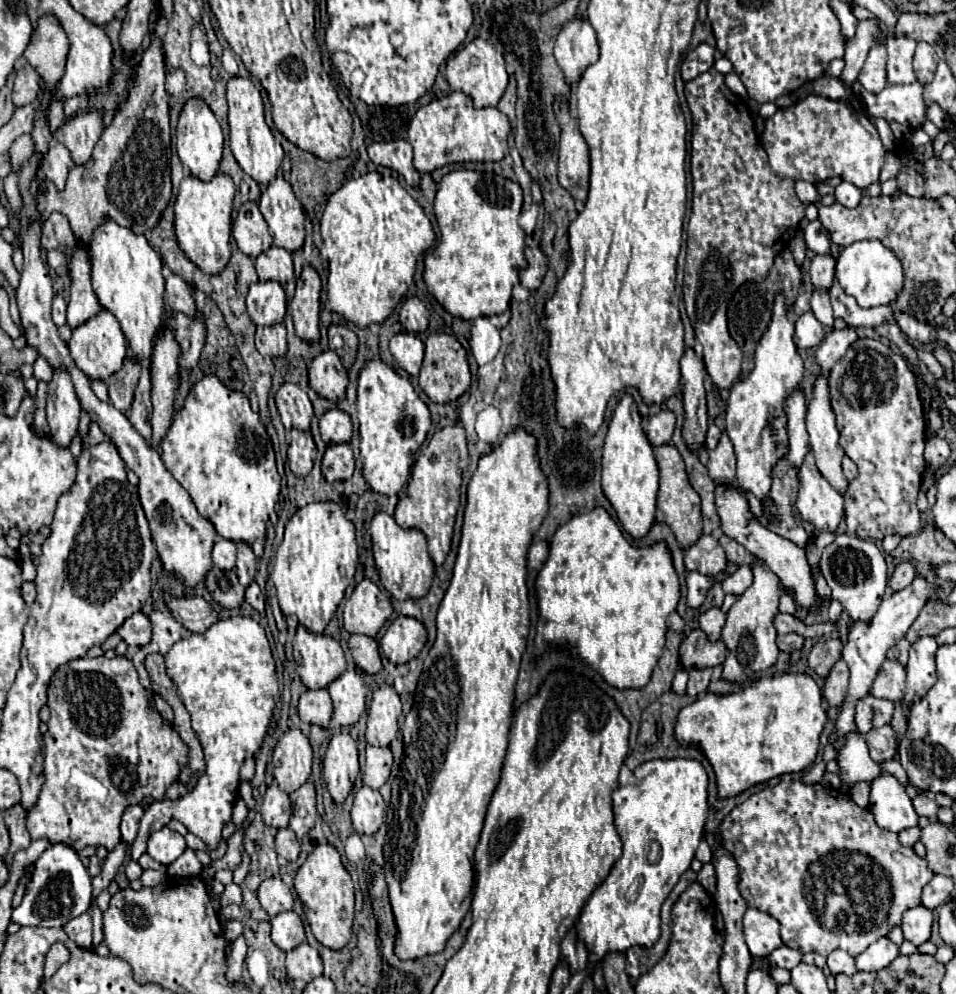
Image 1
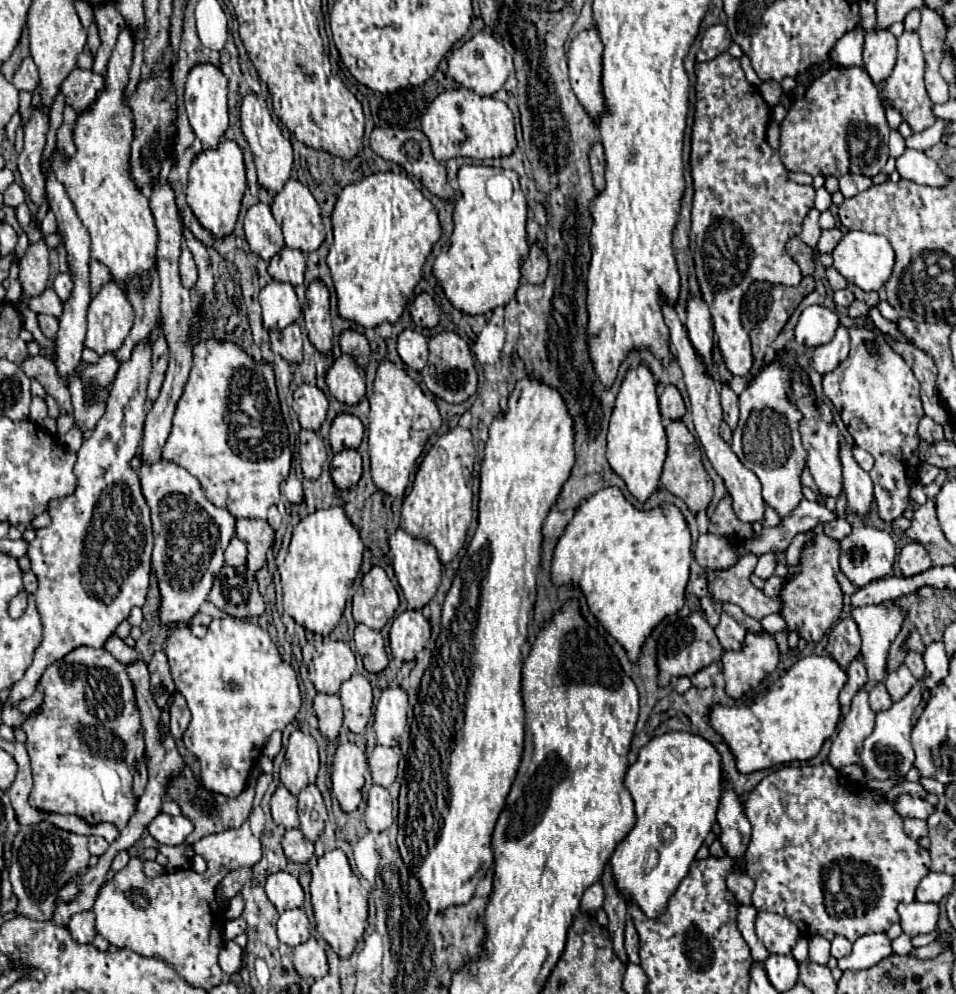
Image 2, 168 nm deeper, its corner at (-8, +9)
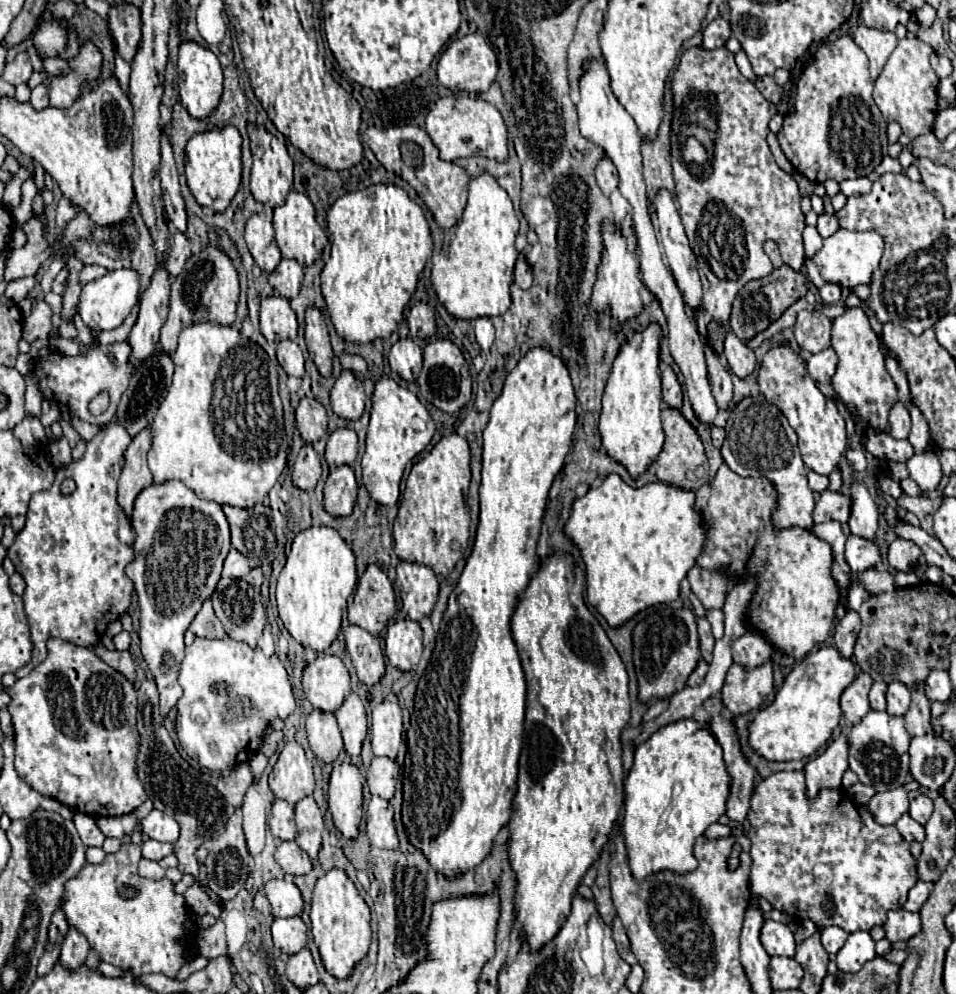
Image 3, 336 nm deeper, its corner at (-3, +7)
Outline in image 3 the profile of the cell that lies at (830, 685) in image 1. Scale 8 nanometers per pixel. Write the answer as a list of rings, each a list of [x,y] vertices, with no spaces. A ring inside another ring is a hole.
[[[857,672],[857,678],[841,694],[843,718],[849,724],[859,724],[859,720],[871,710],[869,700],[867,700],[867,694],[869,694],[871,684],[873,684],[871,676],[867,676],[865,672]]]

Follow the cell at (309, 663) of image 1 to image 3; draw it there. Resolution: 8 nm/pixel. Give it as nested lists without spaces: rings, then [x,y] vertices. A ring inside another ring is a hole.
[[[329,652],[317,654],[315,662],[307,664],[303,670],[303,692],[305,692],[305,698],[313,704],[313,708],[319,708],[323,712],[335,712],[339,704],[345,700],[347,692],[351,692],[351,676],[343,660]]]

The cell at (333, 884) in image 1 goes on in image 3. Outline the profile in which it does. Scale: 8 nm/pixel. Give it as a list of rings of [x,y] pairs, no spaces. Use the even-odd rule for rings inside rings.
[[[329,870],[325,872],[313,888],[311,900],[311,934],[313,942],[319,946],[323,966],[335,978],[347,978],[367,950],[371,942],[371,928],[369,928],[369,906],[361,898],[359,890],[351,882],[345,870]]]

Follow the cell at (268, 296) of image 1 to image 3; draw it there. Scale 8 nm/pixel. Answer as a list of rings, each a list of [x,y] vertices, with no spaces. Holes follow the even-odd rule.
[[[273,294],[261,300],[261,332],[269,344],[277,344],[283,338],[297,338],[297,318],[289,300],[281,294]]]

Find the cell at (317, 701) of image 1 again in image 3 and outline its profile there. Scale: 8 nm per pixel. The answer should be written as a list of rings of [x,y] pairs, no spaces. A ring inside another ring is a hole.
[[[313,710],[307,716],[307,738],[313,754],[323,762],[333,762],[343,750],[341,732],[333,712]]]

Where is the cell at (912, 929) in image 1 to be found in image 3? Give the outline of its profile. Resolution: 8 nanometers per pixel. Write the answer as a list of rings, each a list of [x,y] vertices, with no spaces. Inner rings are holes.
[[[897,908],[897,910],[887,912],[887,922],[885,922],[883,928],[885,928],[885,934],[887,934],[885,938],[891,940],[891,942],[909,940],[909,938],[919,934],[921,920],[919,920],[917,912]]]

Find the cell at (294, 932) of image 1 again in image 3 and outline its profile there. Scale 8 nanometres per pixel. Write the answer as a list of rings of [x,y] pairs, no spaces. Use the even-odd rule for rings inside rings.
[[[299,916],[275,918],[271,932],[275,946],[285,954],[295,954],[307,944],[307,926]]]

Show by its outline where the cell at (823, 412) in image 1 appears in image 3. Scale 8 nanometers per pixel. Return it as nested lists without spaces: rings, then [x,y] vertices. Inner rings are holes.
[[[853,480],[849,484],[849,498],[853,502],[851,516],[849,516],[851,534],[873,540],[875,530],[877,530],[877,504],[873,502],[871,494],[859,480]]]

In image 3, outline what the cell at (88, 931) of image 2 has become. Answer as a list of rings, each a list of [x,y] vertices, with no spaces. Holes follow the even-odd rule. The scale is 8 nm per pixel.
[[[71,928],[69,934],[65,936],[63,940],[63,946],[61,946],[61,964],[65,968],[77,968],[79,964],[85,962],[87,958],[87,952],[89,952],[89,942],[87,938],[77,930],[77,928]]]

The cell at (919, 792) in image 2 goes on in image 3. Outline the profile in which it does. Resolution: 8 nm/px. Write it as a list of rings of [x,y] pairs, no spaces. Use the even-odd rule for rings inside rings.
[[[899,786],[895,790],[879,792],[867,802],[867,808],[871,808],[871,814],[879,824],[895,824],[909,810],[907,790]]]

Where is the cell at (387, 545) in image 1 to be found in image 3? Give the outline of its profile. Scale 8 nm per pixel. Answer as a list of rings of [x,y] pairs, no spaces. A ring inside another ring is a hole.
[[[401,560],[397,564],[397,584],[403,612],[411,620],[419,622],[421,618],[431,614],[439,592],[439,582],[429,566]]]

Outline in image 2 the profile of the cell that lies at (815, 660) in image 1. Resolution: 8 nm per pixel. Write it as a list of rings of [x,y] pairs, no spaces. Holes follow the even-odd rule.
[[[852,618],[838,620],[828,634],[828,652],[840,664],[848,666],[860,654],[860,632]]]

